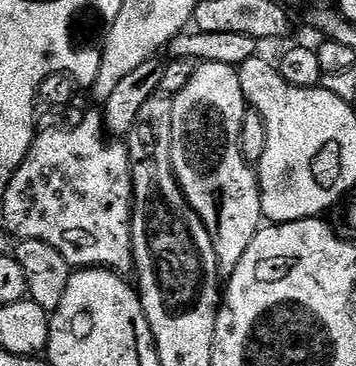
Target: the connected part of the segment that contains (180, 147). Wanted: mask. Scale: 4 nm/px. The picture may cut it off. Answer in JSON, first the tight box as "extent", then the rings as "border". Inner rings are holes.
{"extent":[172,62,263,276],"border":[[[203,62],[197,67],[178,94],[173,95],[172,108],[172,168],[186,202],[200,216],[212,236],[212,248],[216,248],[218,269],[229,276],[240,264],[240,256],[252,244],[263,225],[262,191],[258,188],[258,175],[251,163],[244,160],[240,148],[240,128],[248,109],[244,92],[240,88],[240,76],[235,67],[228,64]]]}

